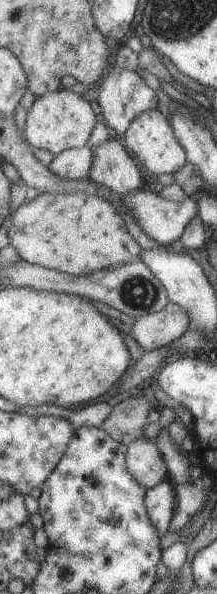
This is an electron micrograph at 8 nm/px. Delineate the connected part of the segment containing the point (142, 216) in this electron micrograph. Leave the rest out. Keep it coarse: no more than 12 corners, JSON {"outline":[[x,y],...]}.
{"outline":[[141,188],[122,202],[140,229],[164,246],[198,214],[177,202]]}

